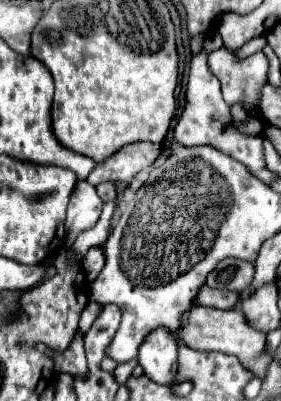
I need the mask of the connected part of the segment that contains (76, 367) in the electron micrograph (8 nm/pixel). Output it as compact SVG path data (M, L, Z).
M78 334L74 338L74 342L70 344L70 348L66 352L62 352L62 354L54 354L52 360L56 364L56 372L66 372L66 374L72 374L74 378L88 374L82 336L78 336Z

